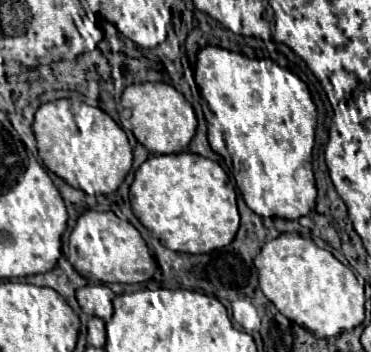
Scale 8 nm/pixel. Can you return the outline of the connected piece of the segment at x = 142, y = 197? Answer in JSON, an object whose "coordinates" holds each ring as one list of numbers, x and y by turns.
{"coordinates":[[192,152,148,156,136,170,130,186,130,204,136,218,166,248,188,254,208,254,228,246,240,225,236,190,222,166]]}

